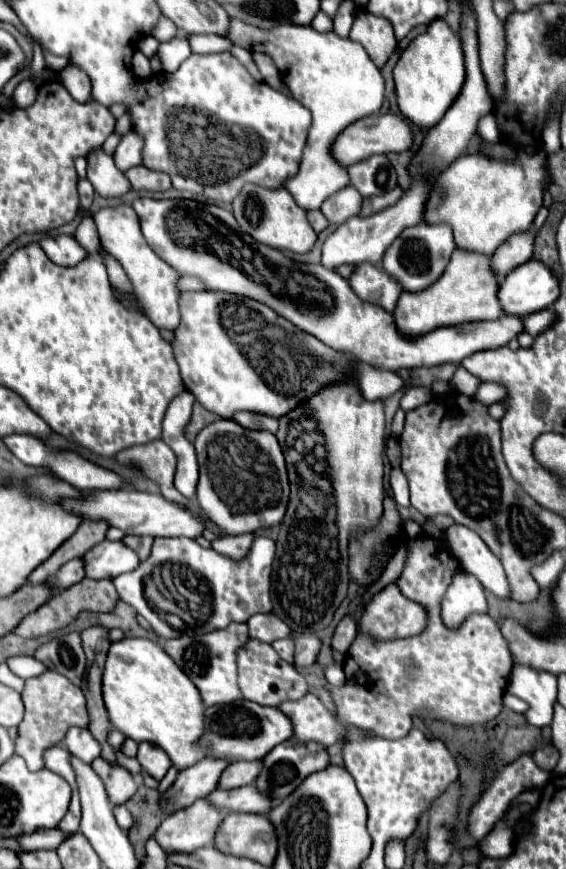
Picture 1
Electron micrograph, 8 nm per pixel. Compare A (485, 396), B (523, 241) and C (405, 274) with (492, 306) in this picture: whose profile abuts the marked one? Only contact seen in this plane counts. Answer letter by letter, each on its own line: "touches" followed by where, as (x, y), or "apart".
A: apart
B: touches (492, 269)
C: touches (434, 281)

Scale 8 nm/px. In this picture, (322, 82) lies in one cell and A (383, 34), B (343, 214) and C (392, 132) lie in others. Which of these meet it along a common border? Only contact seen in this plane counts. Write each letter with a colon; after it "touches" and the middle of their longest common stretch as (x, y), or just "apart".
A: touches (365, 50)
B: touches (334, 193)
C: touches (338, 134)

